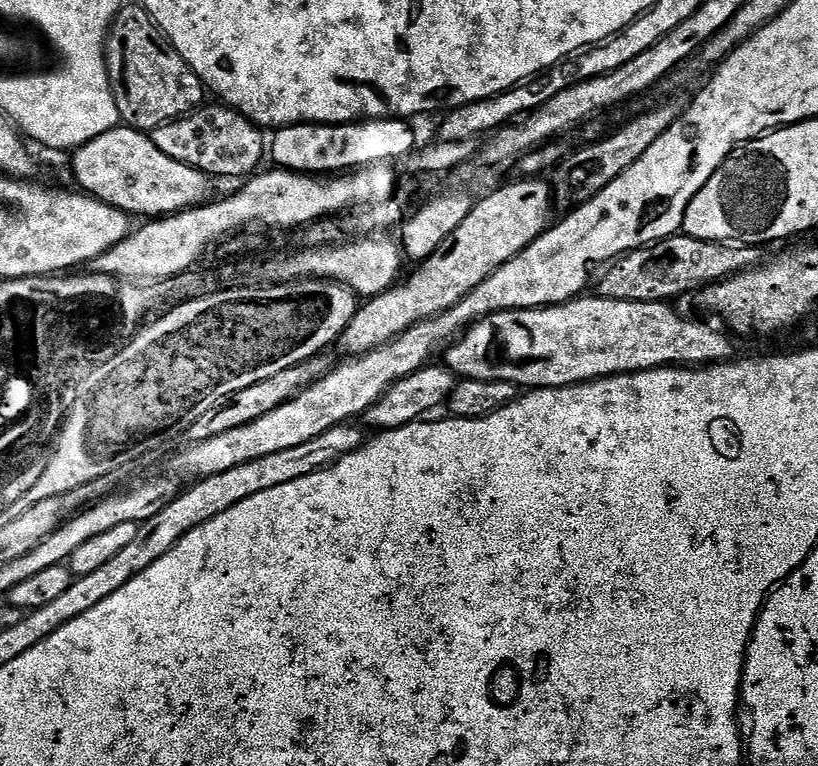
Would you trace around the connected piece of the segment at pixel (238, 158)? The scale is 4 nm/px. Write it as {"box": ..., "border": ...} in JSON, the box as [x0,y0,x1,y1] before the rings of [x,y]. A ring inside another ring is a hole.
{"box":[151,105,266,180],"border":[[[205,105],[180,120],[156,128],[151,133],[152,141],[167,157],[198,168],[209,176],[240,180],[253,175],[259,169],[263,152],[264,155],[266,152],[266,140],[262,138],[261,129],[232,108],[213,105]]]}

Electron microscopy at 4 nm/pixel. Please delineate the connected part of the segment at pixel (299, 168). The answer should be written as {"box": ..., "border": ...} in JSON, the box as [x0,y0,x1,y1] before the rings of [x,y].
{"box":[270,120,417,174],"border":[[[366,120],[350,124],[291,124],[271,133],[270,156],[272,152],[272,160],[276,163],[273,165],[277,169],[301,174],[344,174],[349,170],[384,166],[392,162],[388,160],[400,160],[408,151],[411,153],[417,147],[416,136],[410,125],[411,123],[402,120]]]}

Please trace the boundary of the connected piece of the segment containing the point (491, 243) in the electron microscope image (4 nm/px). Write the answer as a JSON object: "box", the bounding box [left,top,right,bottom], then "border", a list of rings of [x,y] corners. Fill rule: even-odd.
{"box":[339,178,554,357],"border":[[[520,178],[517,181],[517,184],[508,184],[505,188],[500,186],[481,195],[466,222],[462,222],[462,226],[458,226],[458,230],[454,230],[454,234],[450,234],[442,246],[438,246],[429,260],[417,267],[420,269],[405,284],[397,283],[380,296],[365,299],[340,336],[339,347],[344,347],[349,357],[362,356],[365,352],[373,352],[375,348],[388,344],[415,324],[439,316],[466,298],[466,294],[470,294],[470,290],[474,290],[486,278],[490,278],[494,270],[510,262],[510,258],[529,248],[547,232],[554,209],[551,187],[545,181],[543,184],[540,178]]]}

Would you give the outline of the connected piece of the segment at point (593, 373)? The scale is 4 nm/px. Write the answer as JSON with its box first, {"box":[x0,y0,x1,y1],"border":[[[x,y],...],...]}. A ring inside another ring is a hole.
{"box":[443,294,737,390],"border":[[[599,294],[581,295],[579,298],[569,300],[566,304],[554,304],[551,308],[524,308],[521,312],[495,312],[492,316],[486,316],[483,320],[476,321],[457,339],[447,345],[443,353],[443,363],[458,378],[466,380],[501,380],[510,382],[524,390],[535,390],[537,388],[571,388],[573,386],[584,386],[594,380],[605,378],[616,378],[621,374],[634,372],[648,372],[651,368],[671,368],[673,366],[707,366],[709,364],[723,364],[731,361],[737,355],[736,348],[732,345],[733,337],[727,331],[715,332],[708,324],[699,324],[696,320],[683,320],[678,313],[674,312],[667,303],[657,302],[654,304],[643,304],[633,300],[607,300]]]}

